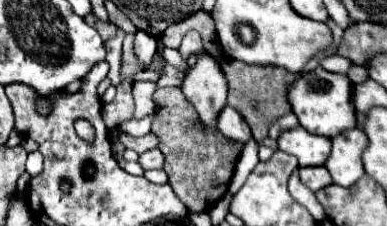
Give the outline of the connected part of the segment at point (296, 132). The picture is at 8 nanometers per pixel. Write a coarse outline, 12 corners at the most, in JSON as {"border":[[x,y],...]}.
{"border":[[303,127],[279,135],[277,147],[299,167],[323,165],[331,141]]}

